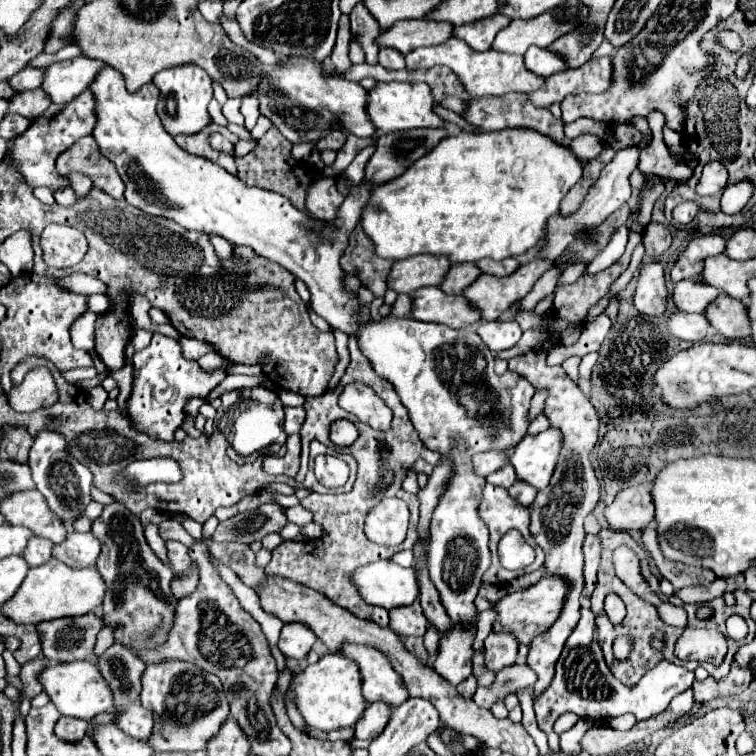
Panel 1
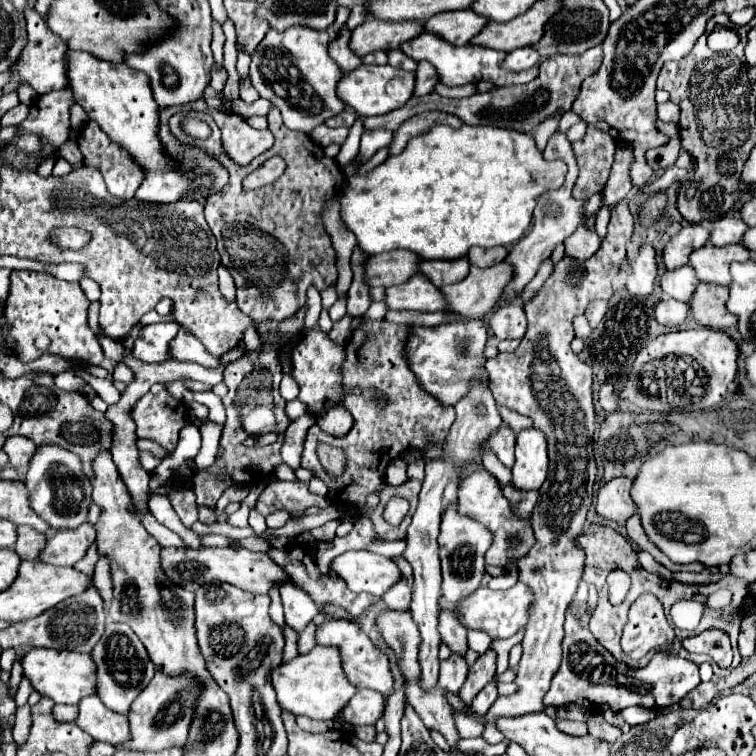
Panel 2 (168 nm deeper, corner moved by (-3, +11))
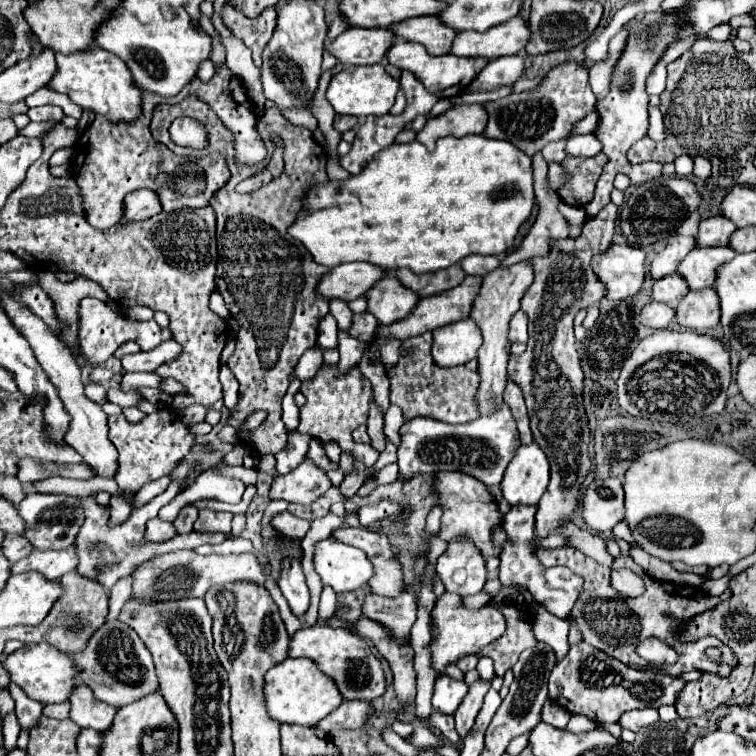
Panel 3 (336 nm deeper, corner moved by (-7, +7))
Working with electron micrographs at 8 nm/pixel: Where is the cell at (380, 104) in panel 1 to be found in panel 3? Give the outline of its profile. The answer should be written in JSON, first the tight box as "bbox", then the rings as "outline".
{"bbox":[327,63,399,117],"outline":[[[381,63],[375,65],[355,65],[345,67],[343,71],[335,73],[329,87],[327,87],[327,101],[339,115],[355,115],[355,117],[367,117],[367,115],[385,115],[393,103],[395,95],[399,91],[399,81],[395,81],[391,75],[385,73]]]}

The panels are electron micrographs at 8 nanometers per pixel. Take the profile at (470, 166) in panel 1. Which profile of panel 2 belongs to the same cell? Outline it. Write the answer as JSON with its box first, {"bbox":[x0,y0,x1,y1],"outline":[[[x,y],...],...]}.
{"bbox":[341,125,567,259],"outline":[[[437,125],[423,137],[415,137],[415,141],[409,141],[409,145],[407,145],[407,149],[403,149],[403,153],[387,157],[387,161],[383,165],[375,167],[367,177],[359,177],[359,175],[349,177],[343,197],[341,197],[341,217],[343,217],[345,225],[349,225],[349,229],[355,233],[359,247],[369,255],[377,255],[377,253],[393,251],[393,249],[409,249],[409,251],[421,255],[423,259],[455,259],[455,257],[463,257],[473,245],[495,247],[495,245],[509,245],[509,243],[519,241],[525,235],[525,231],[529,229],[529,223],[533,219],[533,209],[537,205],[537,197],[541,197],[543,193],[547,193],[551,189],[559,189],[563,185],[565,173],[567,173],[567,165],[561,159],[547,161],[543,157],[543,153],[537,149],[535,139],[527,133],[519,133],[515,129],[491,127],[491,125],[463,125],[459,129],[451,129],[449,125]]]}

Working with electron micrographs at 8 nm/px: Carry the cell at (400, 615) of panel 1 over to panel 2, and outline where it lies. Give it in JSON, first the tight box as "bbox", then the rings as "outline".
{"bbox":[381,557,413,611],"outline":[[[399,557],[395,559],[399,563],[399,567],[403,569],[403,581],[399,581],[399,585],[395,589],[391,589],[389,593],[385,593],[381,599],[385,601],[385,605],[393,611],[409,611],[409,603],[411,603],[411,591],[413,591],[413,569],[411,565]]]}

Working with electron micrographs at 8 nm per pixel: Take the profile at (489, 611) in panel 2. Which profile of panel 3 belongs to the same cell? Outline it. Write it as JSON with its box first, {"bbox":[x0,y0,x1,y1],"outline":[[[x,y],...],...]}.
{"bbox":[431,593,505,677],"outline":[[[443,593],[439,601],[435,603],[435,609],[431,611],[431,667],[435,669],[437,677],[445,673],[449,663],[457,663],[461,657],[479,653],[485,645],[495,641],[495,637],[501,637],[505,629],[503,615],[495,607],[481,607],[481,609],[469,609],[461,603],[461,597],[455,593]]]}

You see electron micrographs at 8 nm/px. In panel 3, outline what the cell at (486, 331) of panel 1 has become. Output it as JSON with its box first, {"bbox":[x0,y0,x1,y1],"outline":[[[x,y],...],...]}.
{"bbox":[509,311,527,343],"outline":[[[521,311],[511,317],[509,343],[527,343],[527,315]]]}

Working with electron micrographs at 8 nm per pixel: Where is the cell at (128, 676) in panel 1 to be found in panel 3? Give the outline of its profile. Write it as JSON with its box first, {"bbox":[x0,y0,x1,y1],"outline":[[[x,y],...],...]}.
{"bbox":[69,621,159,707],"outline":[[[107,621],[91,635],[81,653],[69,653],[69,657],[81,669],[77,677],[93,689],[97,699],[113,707],[139,701],[141,697],[155,693],[159,687],[151,653],[141,637],[133,629],[127,629],[127,625],[121,621]]]}

